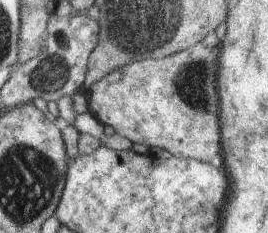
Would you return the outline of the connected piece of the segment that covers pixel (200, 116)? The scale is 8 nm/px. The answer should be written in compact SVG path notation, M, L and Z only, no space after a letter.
M199 42L167 57L125 64L87 91L90 112L133 144L141 144L152 152L167 149L175 157L193 158L221 168L223 153L215 93L217 55L217 47Z

